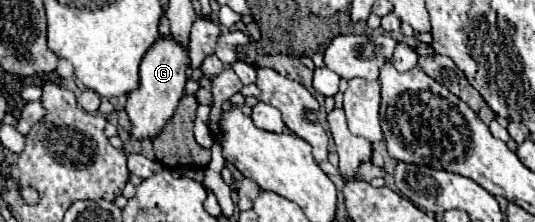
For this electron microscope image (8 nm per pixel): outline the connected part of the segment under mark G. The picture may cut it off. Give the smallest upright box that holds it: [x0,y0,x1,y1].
[127,36,189,138]

